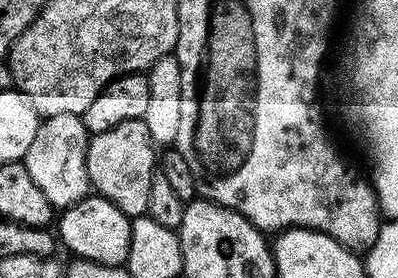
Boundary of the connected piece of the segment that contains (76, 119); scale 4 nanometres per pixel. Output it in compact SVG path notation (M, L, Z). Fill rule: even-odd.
M79 114L44 120L38 128L38 136L34 136L34 144L30 144L30 152L26 152L22 159L34 184L42 188L46 200L50 200L50 204L57 211L63 212L89 197L90 187L86 172L86 148L89 137L88 129L84 127L84 119Z

